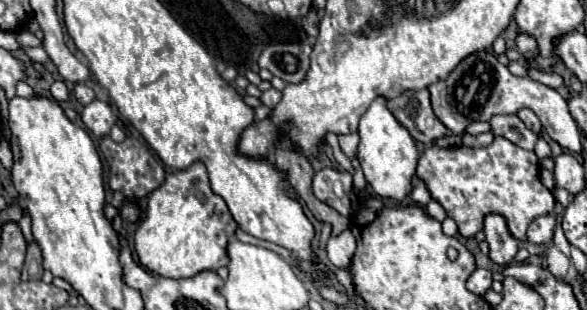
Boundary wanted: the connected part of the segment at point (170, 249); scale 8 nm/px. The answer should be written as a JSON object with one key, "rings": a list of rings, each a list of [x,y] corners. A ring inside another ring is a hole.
{"rings":[[[193,163],[185,171],[173,171],[165,183],[149,195],[145,215],[135,231],[135,251],[139,263],[163,277],[195,277],[201,271],[217,271],[227,265],[225,247],[235,235],[233,221],[225,201],[209,187],[203,163]]]}

